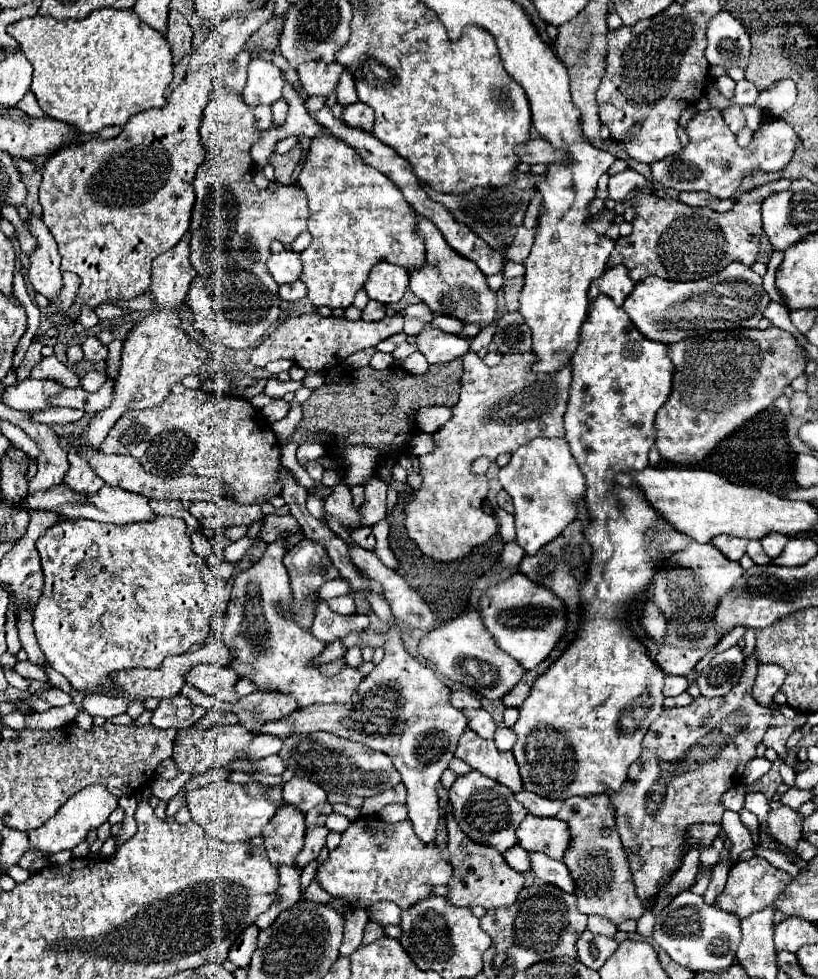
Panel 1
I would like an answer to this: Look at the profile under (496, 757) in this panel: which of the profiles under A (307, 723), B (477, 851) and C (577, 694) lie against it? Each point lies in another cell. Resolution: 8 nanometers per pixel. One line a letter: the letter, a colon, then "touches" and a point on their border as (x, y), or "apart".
A: touches (458, 741)
B: apart
C: touches (518, 769)

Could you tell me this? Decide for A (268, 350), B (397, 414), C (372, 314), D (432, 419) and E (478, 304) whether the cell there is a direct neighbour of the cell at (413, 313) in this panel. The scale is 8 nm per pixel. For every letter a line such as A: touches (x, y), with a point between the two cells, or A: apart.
A: touches (403, 320)
B: apart
C: apart
D: apart
E: touches (428, 307)

